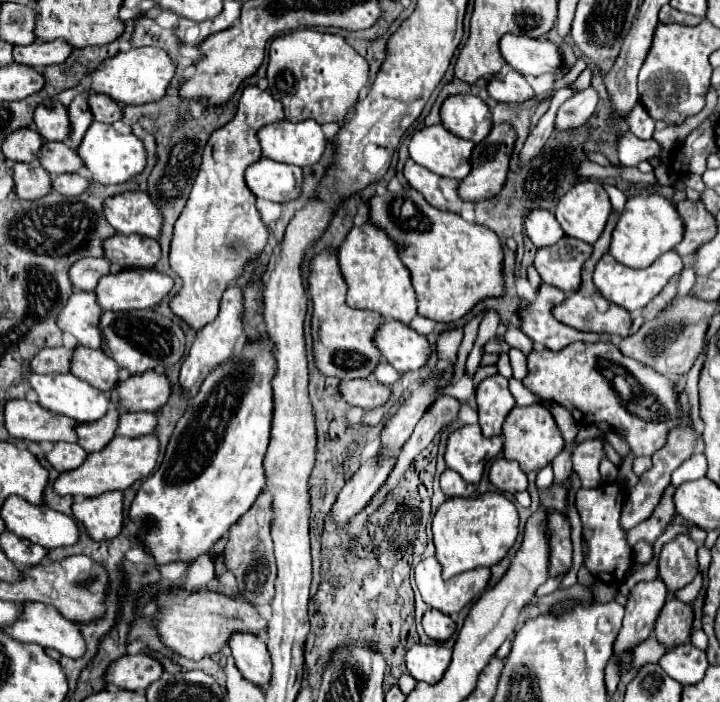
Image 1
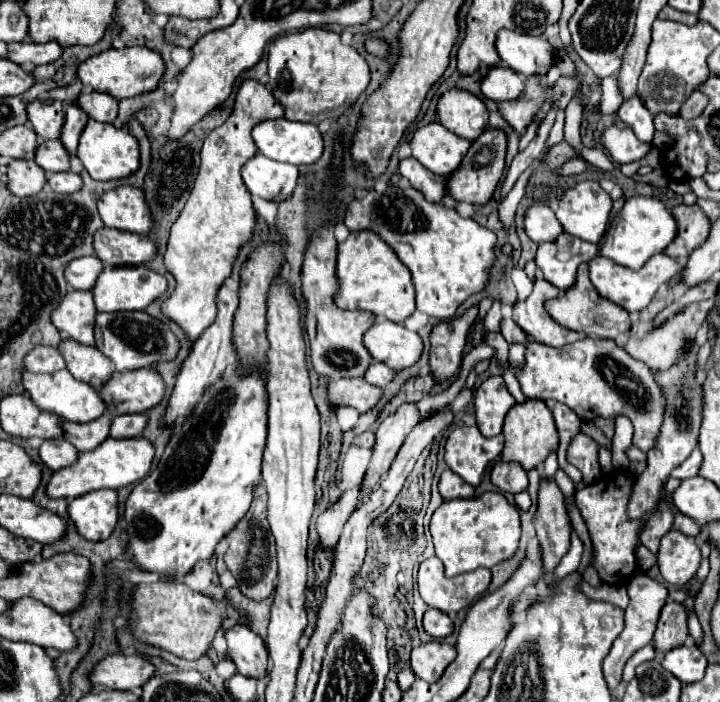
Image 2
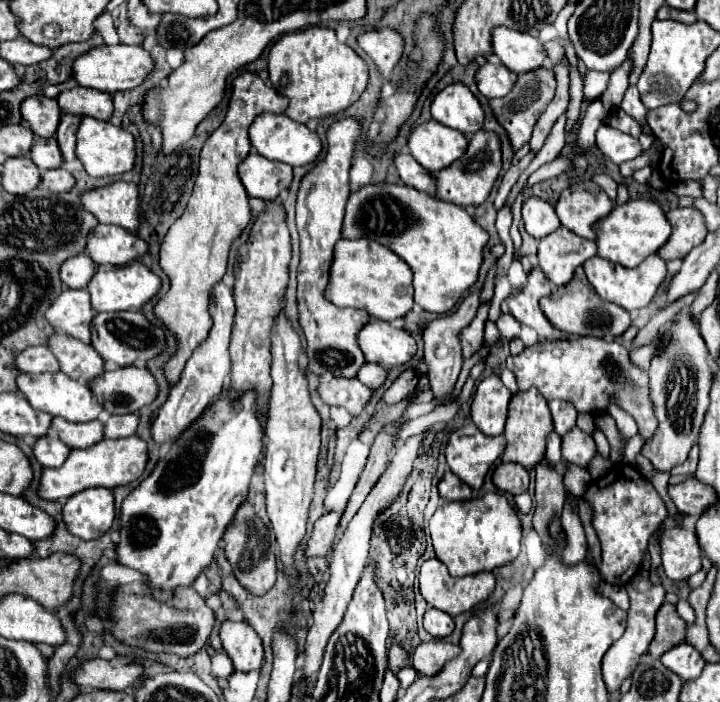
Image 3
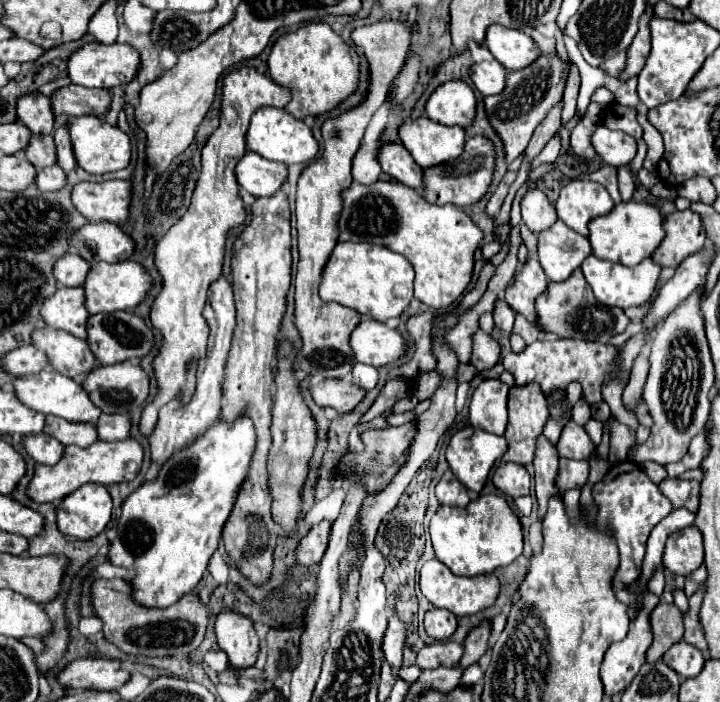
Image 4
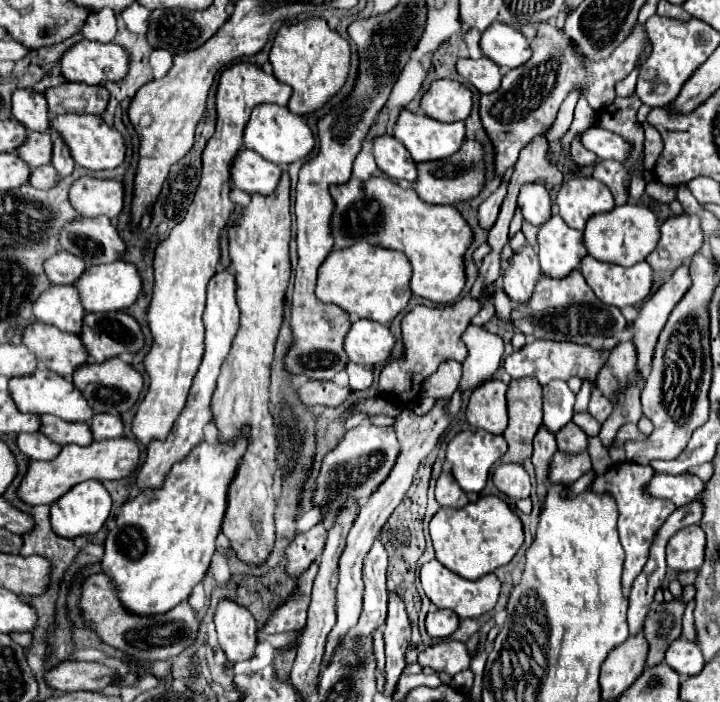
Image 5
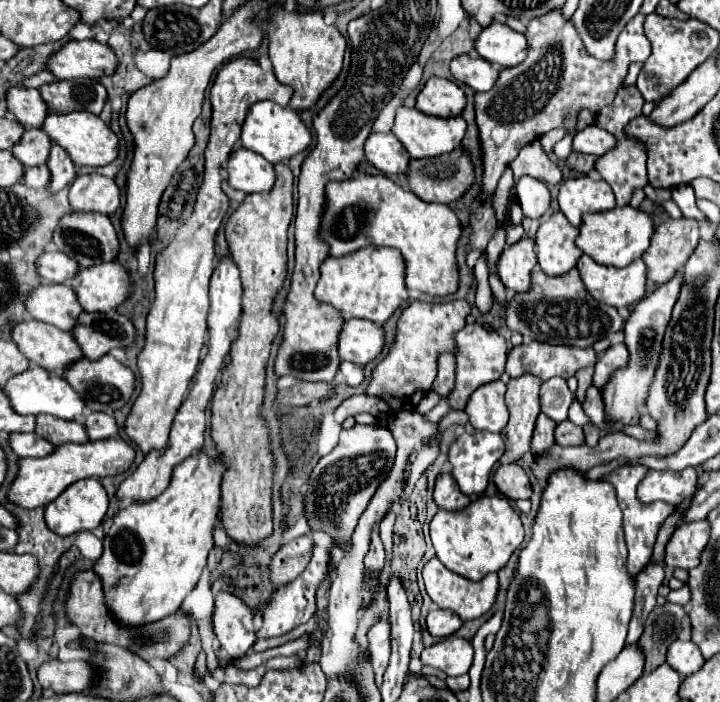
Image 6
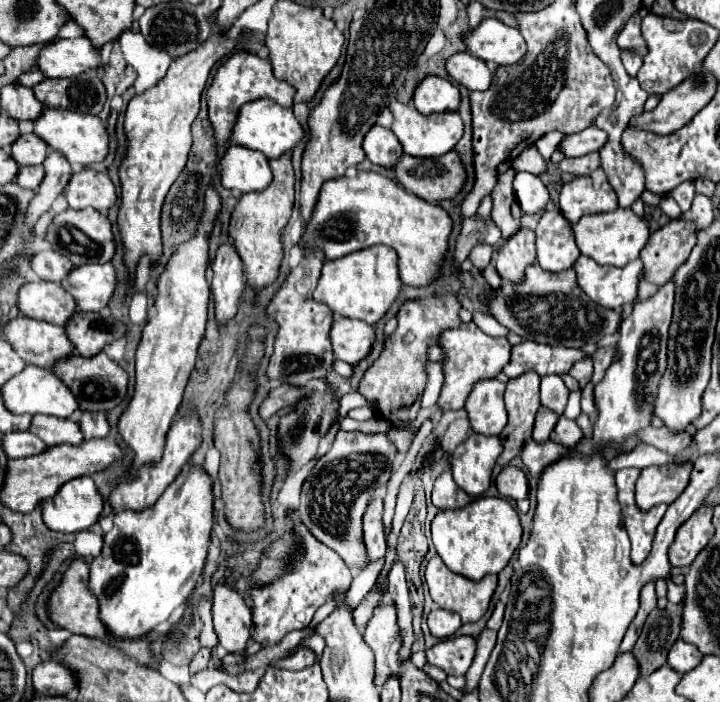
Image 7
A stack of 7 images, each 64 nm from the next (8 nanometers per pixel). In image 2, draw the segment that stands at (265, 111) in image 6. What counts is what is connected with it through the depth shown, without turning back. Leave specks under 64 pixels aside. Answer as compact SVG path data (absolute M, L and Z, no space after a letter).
M286 118L260 122L252 130L252 138L260 154L294 166L316 162L324 150L316 124L290 122Z

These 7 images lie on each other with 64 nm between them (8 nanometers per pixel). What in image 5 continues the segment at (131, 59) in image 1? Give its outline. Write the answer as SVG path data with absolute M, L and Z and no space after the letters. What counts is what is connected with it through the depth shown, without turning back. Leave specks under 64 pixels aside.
M82 40L74 44L60 60L62 76L68 82L100 86L122 80L128 74L128 52L118 44L100 44Z

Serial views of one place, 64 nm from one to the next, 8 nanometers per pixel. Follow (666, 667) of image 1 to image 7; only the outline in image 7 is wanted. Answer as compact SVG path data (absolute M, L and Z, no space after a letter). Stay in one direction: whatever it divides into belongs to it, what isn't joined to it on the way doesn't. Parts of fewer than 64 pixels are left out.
M676 640L668 652L668 664L678 672L678 674L686 674L690 670L694 670L700 662L702 662L702 654L694 644L688 644L684 640Z

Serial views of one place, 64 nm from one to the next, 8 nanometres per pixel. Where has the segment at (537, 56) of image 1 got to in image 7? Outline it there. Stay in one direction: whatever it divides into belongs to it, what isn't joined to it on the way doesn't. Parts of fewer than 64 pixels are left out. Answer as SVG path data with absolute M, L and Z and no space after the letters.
M486 18L464 38L468 52L498 66L512 66L524 58L526 42L516 28L502 24L496 18Z

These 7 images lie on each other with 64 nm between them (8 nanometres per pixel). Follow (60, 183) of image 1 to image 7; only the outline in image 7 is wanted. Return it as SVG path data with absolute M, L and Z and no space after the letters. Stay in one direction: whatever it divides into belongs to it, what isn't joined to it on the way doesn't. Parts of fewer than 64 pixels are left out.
M20 166L20 172L16 176L16 184L20 184L22 188L36 190L40 186L40 180L44 180L42 166Z

